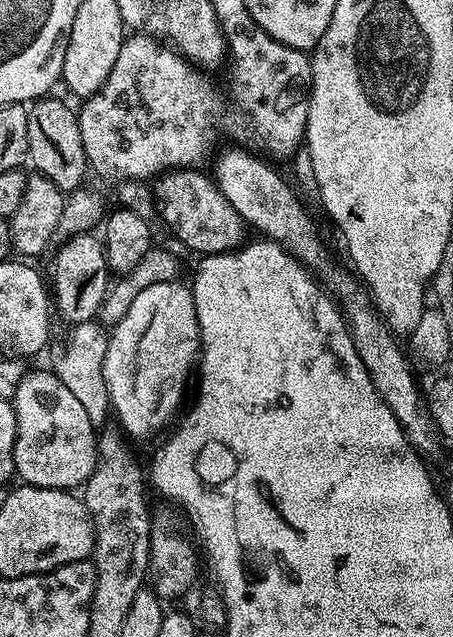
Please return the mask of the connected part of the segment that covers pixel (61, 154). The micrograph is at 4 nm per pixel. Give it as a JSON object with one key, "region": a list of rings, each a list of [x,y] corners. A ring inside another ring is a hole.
{"region":[[[55,95],[36,100],[27,110],[29,119],[29,147],[27,161],[40,177],[47,177],[64,191],[80,188],[84,184],[83,176],[89,173],[85,147],[81,143],[81,127],[74,108],[70,109]]]}

